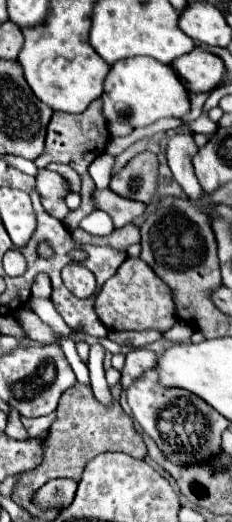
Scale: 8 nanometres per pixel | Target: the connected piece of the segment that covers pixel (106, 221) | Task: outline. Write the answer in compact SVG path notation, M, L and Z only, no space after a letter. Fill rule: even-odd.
M92 211L88 217L80 222L80 229L92 233L92 235L108 235L114 231L112 219L104 211Z

